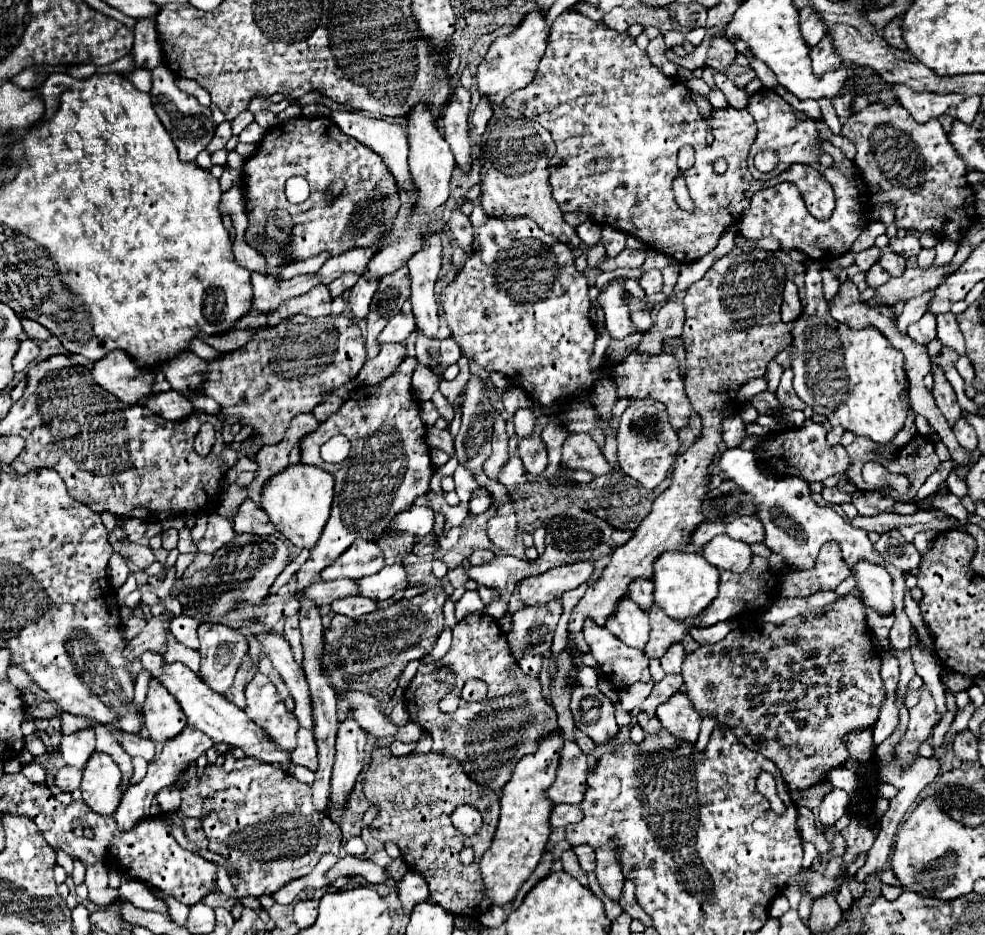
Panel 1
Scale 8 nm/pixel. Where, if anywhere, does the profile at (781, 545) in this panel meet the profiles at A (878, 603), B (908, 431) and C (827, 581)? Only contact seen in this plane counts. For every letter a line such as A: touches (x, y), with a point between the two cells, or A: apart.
A: touches (860, 558)
B: apart
C: touches (818, 553)

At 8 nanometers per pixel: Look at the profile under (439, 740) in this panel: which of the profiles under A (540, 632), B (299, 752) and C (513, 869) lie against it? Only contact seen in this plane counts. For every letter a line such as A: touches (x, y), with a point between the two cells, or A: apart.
A: touches (509, 649)
B: apart
C: touches (529, 754)

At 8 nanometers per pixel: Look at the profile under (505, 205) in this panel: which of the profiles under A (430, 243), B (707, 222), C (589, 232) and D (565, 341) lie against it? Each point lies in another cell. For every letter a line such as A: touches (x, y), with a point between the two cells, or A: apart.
A: apart
B: touches (551, 188)
C: touches (579, 238)
D: touches (512, 217)

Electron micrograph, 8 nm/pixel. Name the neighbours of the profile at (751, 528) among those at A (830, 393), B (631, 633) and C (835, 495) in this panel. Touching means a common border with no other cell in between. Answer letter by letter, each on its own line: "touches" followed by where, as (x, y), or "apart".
A: apart
B: apart
C: apart

